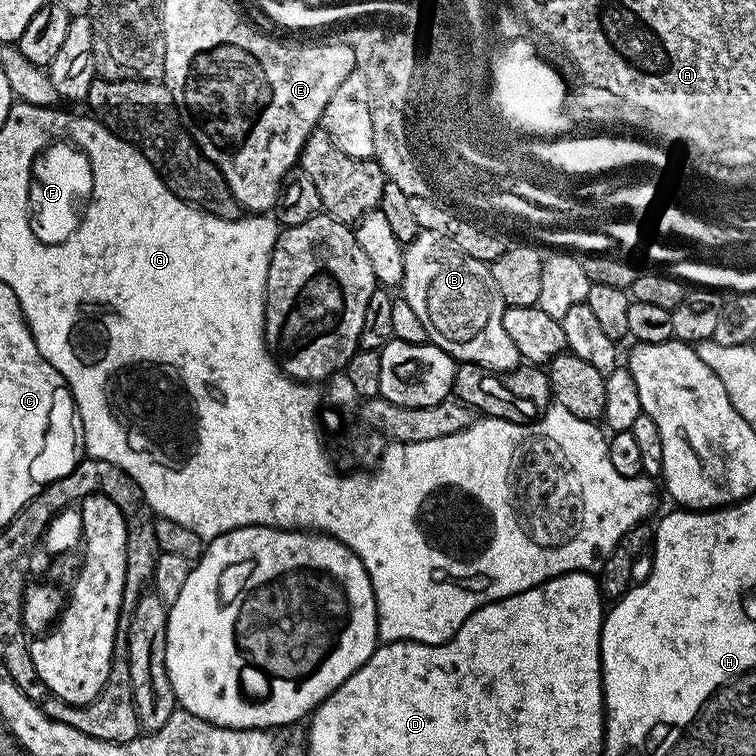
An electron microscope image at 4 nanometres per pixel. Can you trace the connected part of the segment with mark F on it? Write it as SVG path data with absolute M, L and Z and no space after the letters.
M71 135L53 139L32 152L28 160L28 176L30 182L23 189L23 225L34 228L42 242L66 242L66 238L72 236L72 228L78 224L76 216L90 213L94 190L90 176L96 176L96 168L92 168L92 152L88 152L80 140L72 140Z

